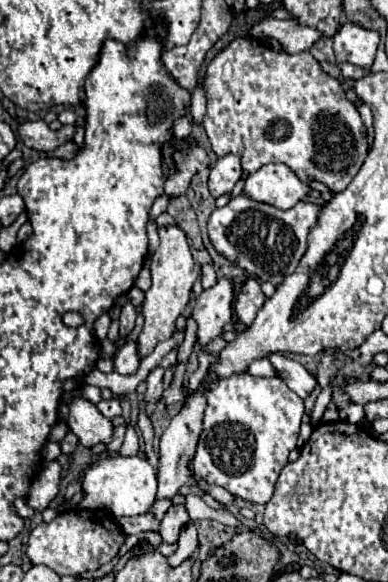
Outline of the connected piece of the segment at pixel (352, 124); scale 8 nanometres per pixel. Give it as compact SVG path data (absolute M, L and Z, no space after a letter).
M235 38L209 62L205 74L205 98L207 114L203 118L203 128L213 152L217 156L241 156L241 166L247 174L259 170L263 164L281 162L289 166L301 182L309 184L319 180L335 192L341 192L355 178L369 150L363 120L357 108L345 98L341 82L325 74L307 50L287 54L275 52L255 38Z

